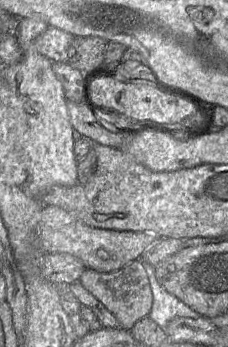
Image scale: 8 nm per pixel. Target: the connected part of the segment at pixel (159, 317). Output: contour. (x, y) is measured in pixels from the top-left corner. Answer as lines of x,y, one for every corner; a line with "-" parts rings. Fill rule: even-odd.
151,278
150,288
152,291
152,307
149,317
163,331
171,320
177,317
196,319
200,315
189,306
181,302
172,294
168,293
159,282

